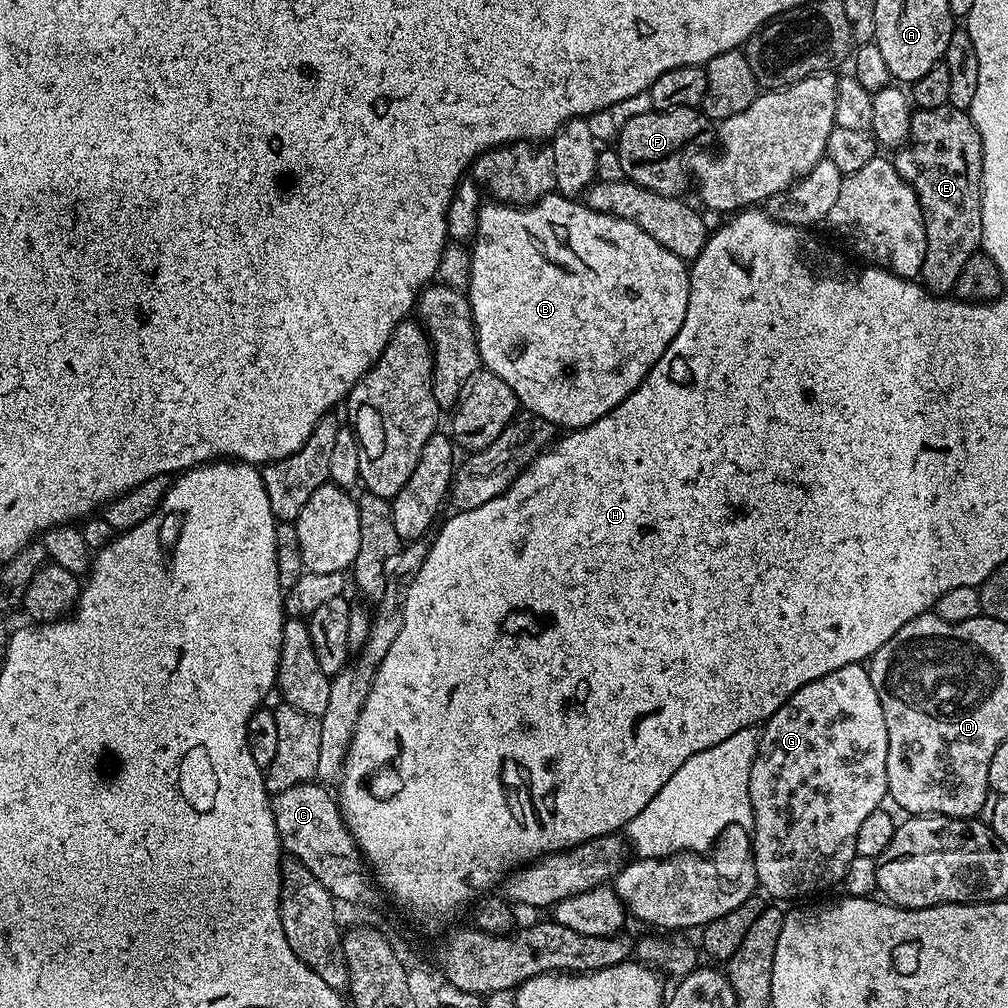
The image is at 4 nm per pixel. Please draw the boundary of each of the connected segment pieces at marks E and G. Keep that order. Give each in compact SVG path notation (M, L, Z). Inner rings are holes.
M945 106L913 111L908 143L895 149L892 165L914 190L922 206L922 222L926 226L926 262L922 262L919 279L925 288L937 294L955 289L962 266L982 245L982 142L971 115L962 109Z
M863 663L859 664L847 664L842 666L838 670L834 670L830 674L826 674L822 678L818 678L814 682L810 682L806 686L802 686L796 691L796 693L790 697L786 703L783 704L780 709L769 718L769 720L763 721L762 731L760 732L760 742L756 745L756 757L754 762L750 766L750 802L752 803L752 826L750 829L750 835L752 838L752 857L754 858L754 866L756 867L756 883L761 889L765 888L770 895L773 896L773 901L784 902L780 900L796 900L799 896L812 896L815 892L824 892L827 888L832 888L841 883L846 874L846 870L850 870L850 862L854 862L856 854L856 843L858 842L858 830L862 826L862 821L874 814L876 808L881 807L885 803L888 796L888 783L886 782L886 746L888 745L888 739L886 738L886 717L882 714L882 702L878 702L878 690L874 690L874 682L870 682L870 674L867 667Z

